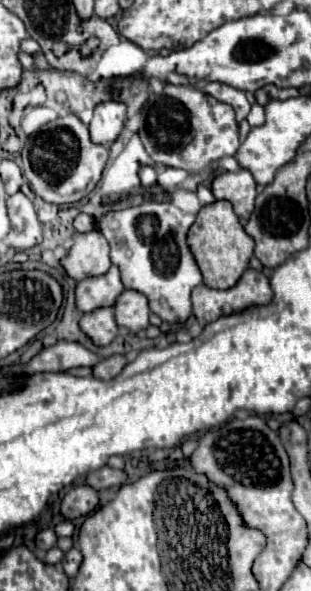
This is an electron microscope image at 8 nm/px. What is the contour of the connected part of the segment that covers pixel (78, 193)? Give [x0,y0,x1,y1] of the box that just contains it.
[22,113,108,203]

